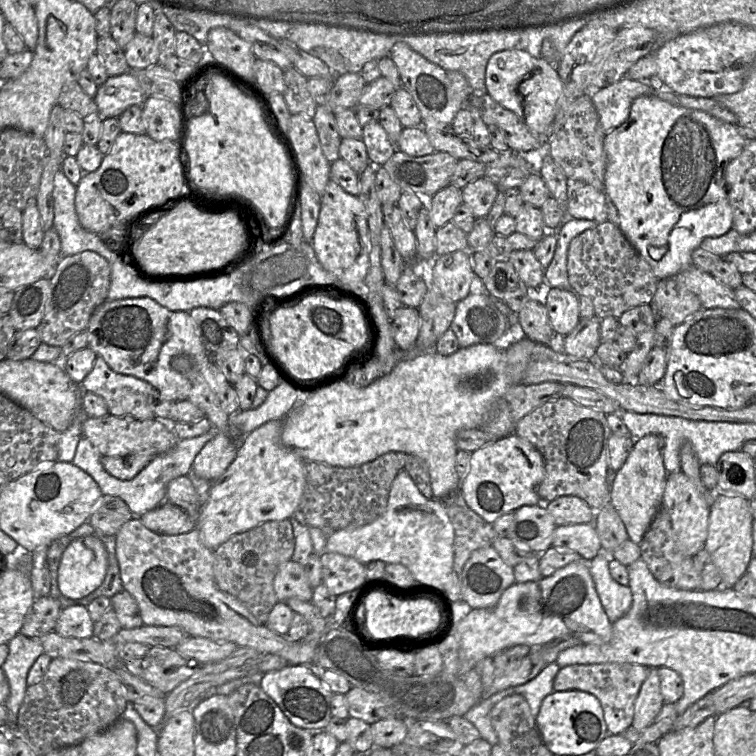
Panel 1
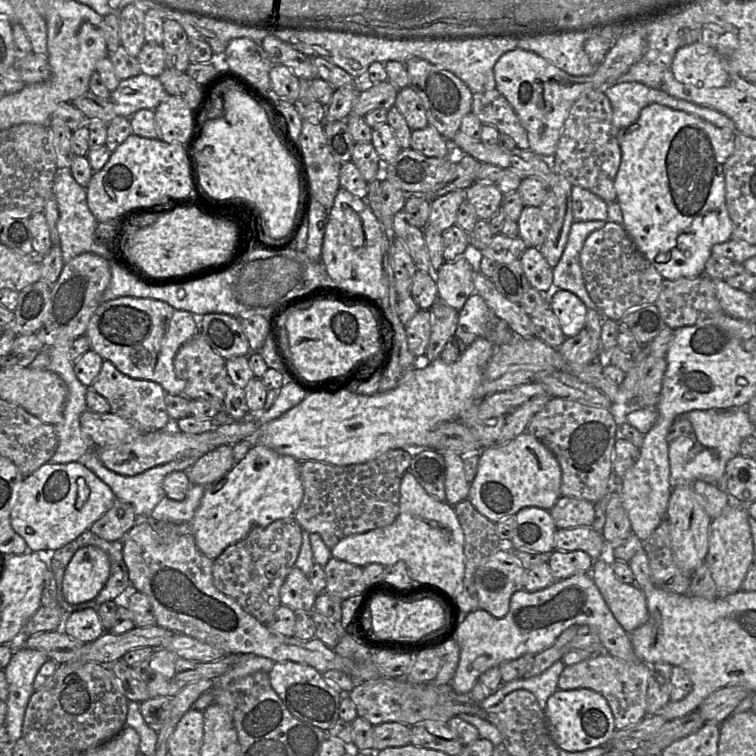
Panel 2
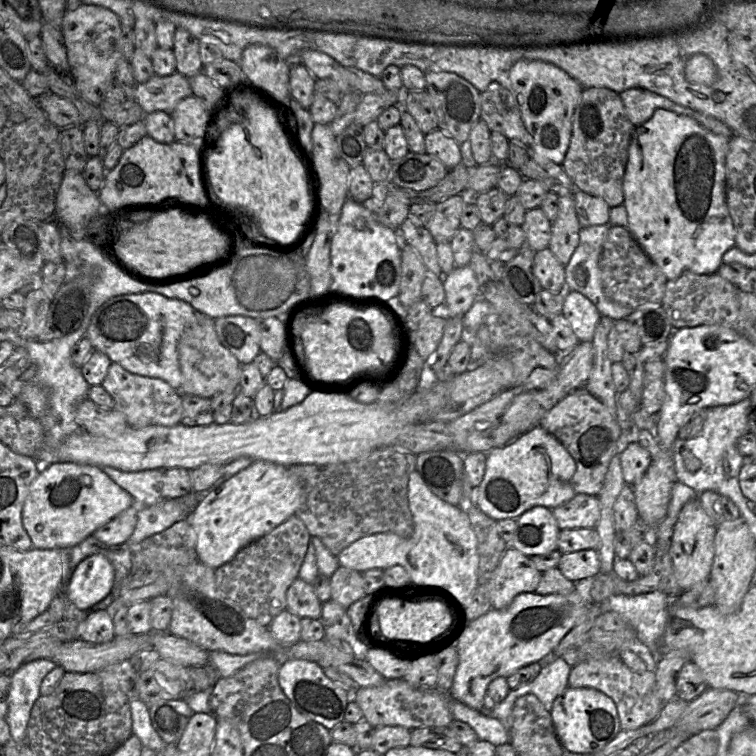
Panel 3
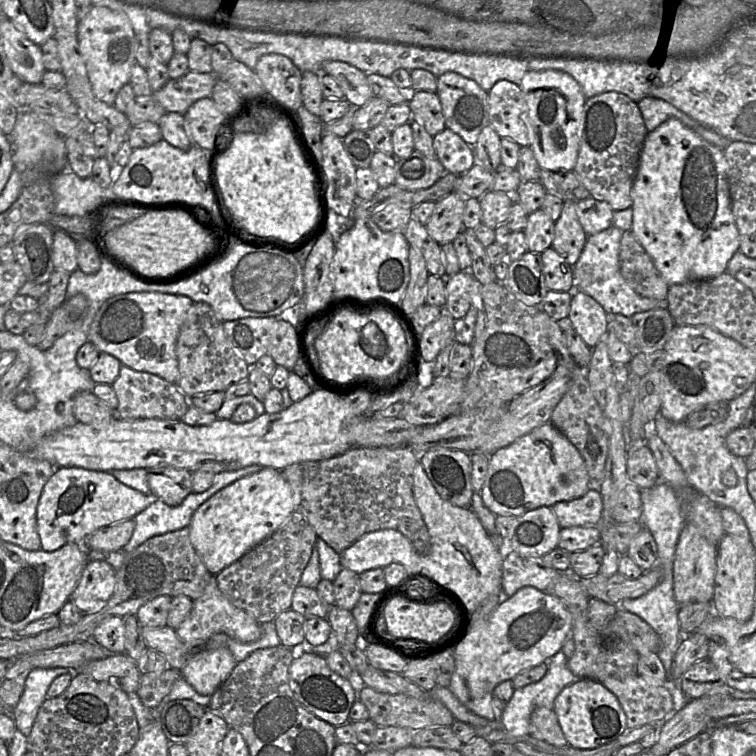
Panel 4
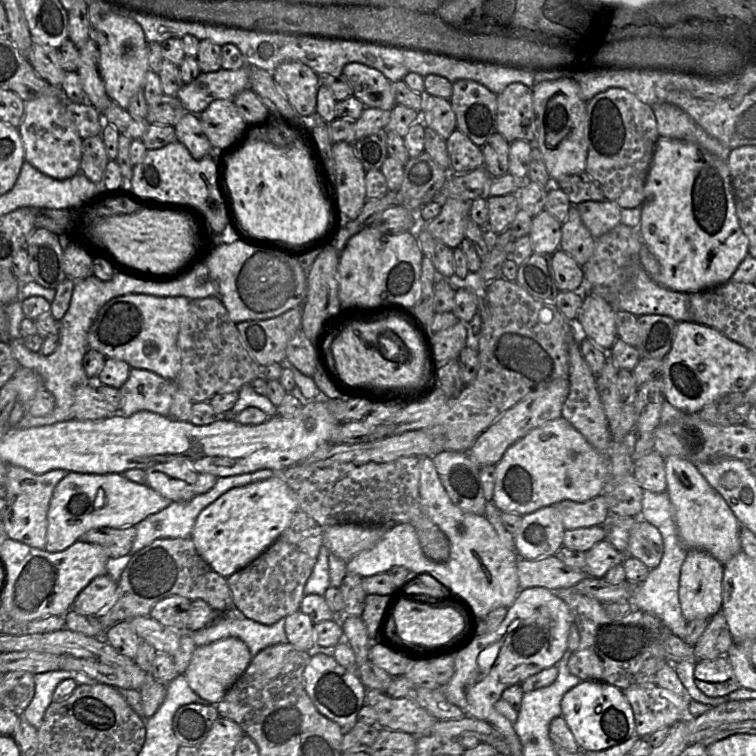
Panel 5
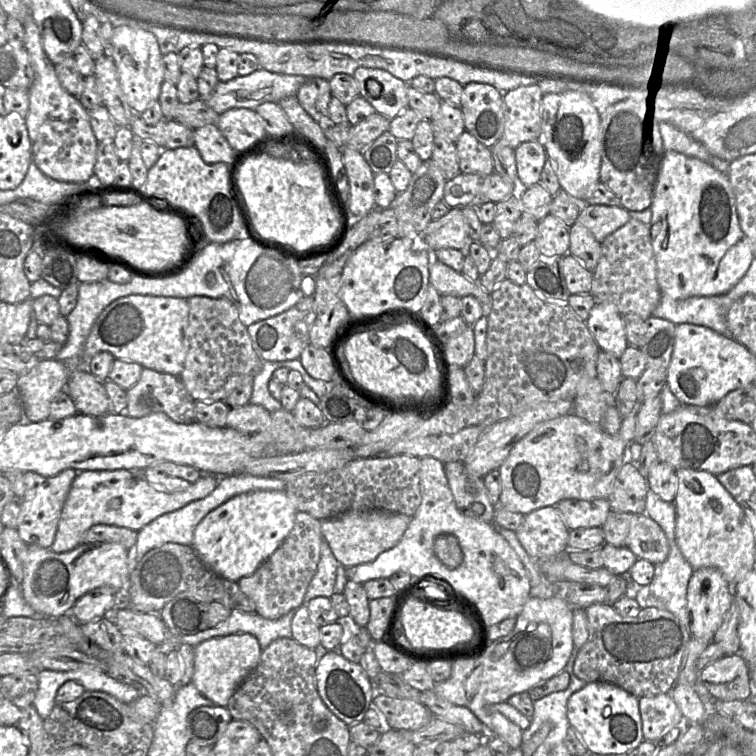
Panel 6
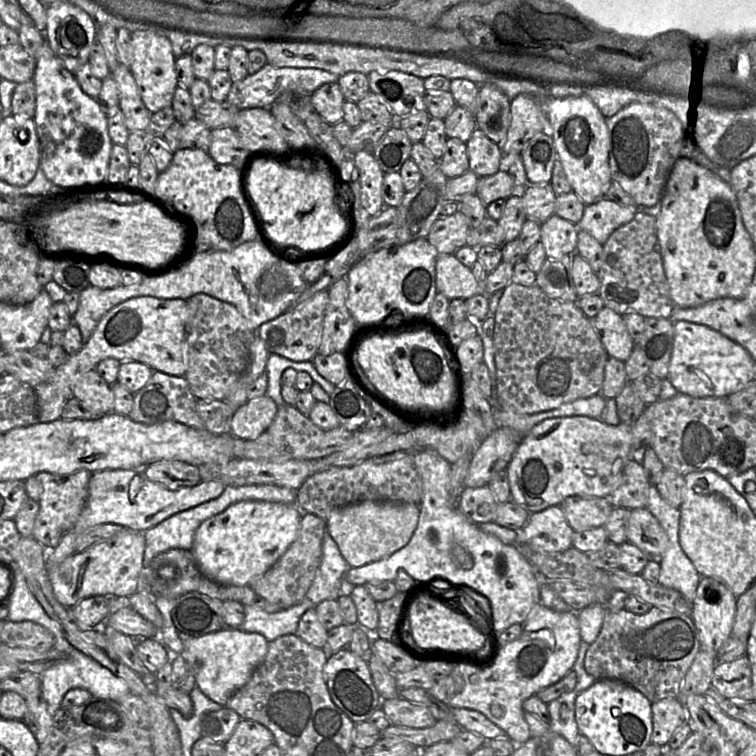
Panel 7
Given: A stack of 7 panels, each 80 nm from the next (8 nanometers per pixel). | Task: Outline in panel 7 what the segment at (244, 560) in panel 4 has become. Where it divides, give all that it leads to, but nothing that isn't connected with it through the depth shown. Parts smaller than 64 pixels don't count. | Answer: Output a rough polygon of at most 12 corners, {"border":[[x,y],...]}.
{"border":[[303,514],[294,542],[248,586],[283,609],[319,568],[325,520]]}

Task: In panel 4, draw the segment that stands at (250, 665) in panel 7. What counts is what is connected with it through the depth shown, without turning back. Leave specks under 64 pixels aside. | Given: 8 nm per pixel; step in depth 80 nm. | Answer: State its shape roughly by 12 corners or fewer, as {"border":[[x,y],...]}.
{"border":[[226,647],[196,650],[182,676],[211,696],[238,662]]}

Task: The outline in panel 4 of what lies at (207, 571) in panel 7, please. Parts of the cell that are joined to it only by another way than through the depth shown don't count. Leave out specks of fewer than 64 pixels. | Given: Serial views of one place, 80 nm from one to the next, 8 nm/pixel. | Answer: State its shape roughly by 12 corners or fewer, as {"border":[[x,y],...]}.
{"border":[[263,468],[195,511],[191,543],[217,575],[298,510]]}

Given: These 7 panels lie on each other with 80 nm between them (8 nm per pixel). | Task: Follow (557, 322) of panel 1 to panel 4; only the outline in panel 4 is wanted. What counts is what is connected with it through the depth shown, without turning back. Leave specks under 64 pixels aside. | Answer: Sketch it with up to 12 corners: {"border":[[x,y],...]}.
{"border":[[583,292],[568,318],[591,348],[608,333],[607,312]]}

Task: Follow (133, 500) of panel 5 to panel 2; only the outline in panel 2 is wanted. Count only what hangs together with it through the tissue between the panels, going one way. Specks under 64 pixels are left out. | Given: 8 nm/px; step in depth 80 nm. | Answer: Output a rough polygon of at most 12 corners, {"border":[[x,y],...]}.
{"border":[[79,461],[24,477],[11,510],[30,551],[75,540],[116,500]]}

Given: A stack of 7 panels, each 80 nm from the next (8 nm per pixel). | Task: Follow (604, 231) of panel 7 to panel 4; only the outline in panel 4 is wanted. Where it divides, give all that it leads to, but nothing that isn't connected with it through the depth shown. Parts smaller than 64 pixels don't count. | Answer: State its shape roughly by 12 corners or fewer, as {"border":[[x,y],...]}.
{"border":[[588,197],[576,212],[588,236],[613,225],[605,201]]}

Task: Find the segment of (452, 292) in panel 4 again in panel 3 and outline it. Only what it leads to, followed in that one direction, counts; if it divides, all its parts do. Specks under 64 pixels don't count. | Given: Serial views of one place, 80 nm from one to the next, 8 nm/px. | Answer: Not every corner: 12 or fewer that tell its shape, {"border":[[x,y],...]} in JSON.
{"border":[[455,267],[442,277],[442,313],[462,317],[479,298],[473,269]]}

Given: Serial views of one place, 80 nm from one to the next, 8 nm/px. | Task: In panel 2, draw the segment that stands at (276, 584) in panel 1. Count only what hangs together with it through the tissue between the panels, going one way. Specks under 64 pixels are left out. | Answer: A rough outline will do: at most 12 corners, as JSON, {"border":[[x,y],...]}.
{"border":[[294,566],[280,588],[281,603],[295,612],[315,610],[307,575]]}

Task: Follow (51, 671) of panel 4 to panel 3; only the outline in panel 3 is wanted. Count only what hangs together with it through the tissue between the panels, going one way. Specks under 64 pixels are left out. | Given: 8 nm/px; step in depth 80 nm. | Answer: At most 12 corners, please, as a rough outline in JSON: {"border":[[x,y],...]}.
{"border":[[41,658],[11,674],[5,717],[11,740],[26,742],[44,677],[57,666]]}

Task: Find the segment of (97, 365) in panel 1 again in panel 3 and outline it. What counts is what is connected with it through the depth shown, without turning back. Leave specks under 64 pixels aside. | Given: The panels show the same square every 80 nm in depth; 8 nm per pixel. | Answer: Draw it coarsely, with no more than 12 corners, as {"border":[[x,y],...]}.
{"border":[[112,362],[101,386],[131,428],[172,427],[181,392]]}

